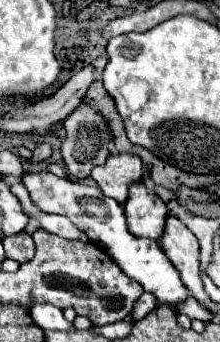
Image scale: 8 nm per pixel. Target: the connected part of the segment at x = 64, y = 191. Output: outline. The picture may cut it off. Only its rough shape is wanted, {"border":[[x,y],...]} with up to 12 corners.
{"border":[[45,173],[23,185],[133,281],[173,307],[189,295],[161,247],[131,237],[99,187]]}

